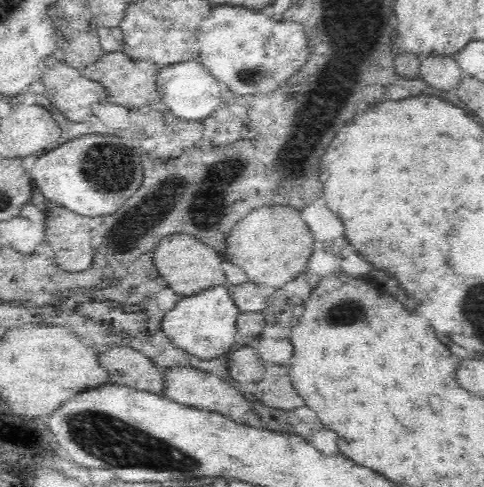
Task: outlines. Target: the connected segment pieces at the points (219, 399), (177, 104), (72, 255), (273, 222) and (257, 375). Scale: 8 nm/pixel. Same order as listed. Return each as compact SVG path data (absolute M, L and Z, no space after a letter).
M181 363L178 366L168 366L164 371L163 395L182 405L198 407L200 410L217 411L236 422L244 423L245 417L252 411L251 397L241 393L238 387L221 380L216 374L205 372L198 367Z
M178 62L168 68L164 68L158 74L158 90L162 96L162 102L168 106L177 117L190 120L201 121L208 118L221 103L220 84L214 80L214 76L200 64L200 62Z
M54 208L46 212L46 242L56 250L55 260L61 270L82 272L94 260L89 217L68 208Z
M262 206L252 210L246 218L242 218L230 232L228 236L228 250L226 250L226 260L237 264L243 268L250 281L262 284L270 291L282 289L289 280L294 280L300 273L305 272L315 245L315 238L302 220L300 212L290 206Z
M239 344L226 356L230 376L238 384L258 383L264 377L267 363L261 358L257 349Z

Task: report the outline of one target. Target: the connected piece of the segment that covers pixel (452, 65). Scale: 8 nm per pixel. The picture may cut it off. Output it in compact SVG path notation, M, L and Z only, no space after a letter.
M434 55L421 59L420 78L432 88L438 88L444 92L450 92L450 90L455 92L464 74L466 73L453 57Z

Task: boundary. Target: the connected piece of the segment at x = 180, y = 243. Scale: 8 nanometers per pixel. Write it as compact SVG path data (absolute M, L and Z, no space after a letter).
M190 234L166 236L154 250L154 264L158 266L158 272L167 282L167 286L183 297L227 283L226 275L220 268L222 260L220 260L218 252L212 246L202 244L200 240L196 240Z

